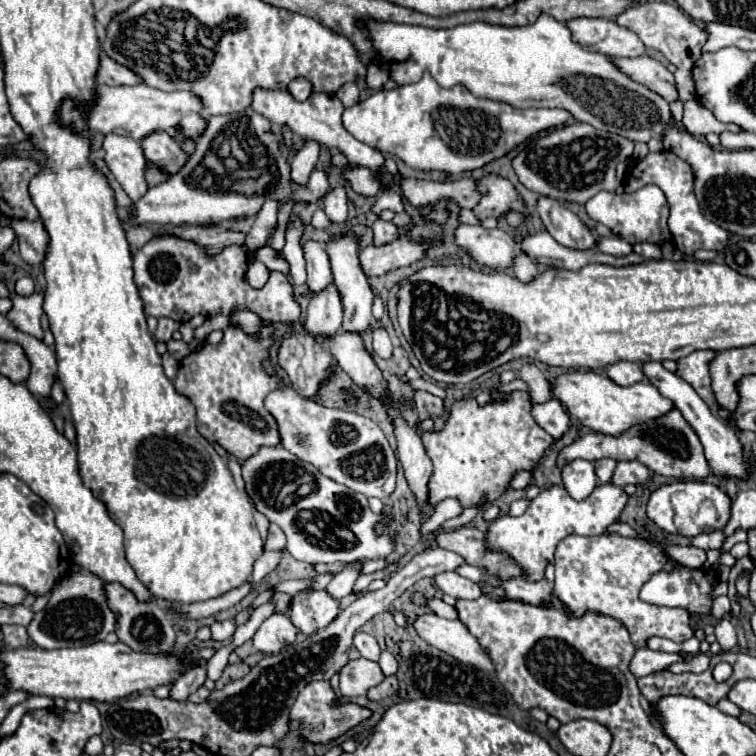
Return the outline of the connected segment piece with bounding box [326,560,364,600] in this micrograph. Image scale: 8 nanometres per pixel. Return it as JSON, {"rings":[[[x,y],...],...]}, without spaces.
{"rings":[[[356,560],[356,562],[350,562],[350,564],[346,564],[344,566],[344,570],[342,572],[338,572],[338,574],[334,574],[334,578],[332,578],[332,582],[328,584],[328,592],[332,594],[332,598],[344,598],[344,596],[348,596],[350,592],[352,592],[352,588],[354,588],[354,582],[358,580],[358,576],[362,574],[362,564],[364,564],[364,560]]]}

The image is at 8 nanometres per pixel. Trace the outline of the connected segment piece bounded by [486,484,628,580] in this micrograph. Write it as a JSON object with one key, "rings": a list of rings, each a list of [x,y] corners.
{"rings":[[[600,484],[588,498],[580,502],[576,502],[562,486],[552,486],[542,490],[530,502],[528,510],[522,516],[496,518],[486,532],[488,546],[492,546],[492,550],[504,550],[506,554],[512,554],[512,558],[516,558],[516,562],[520,562],[520,566],[528,570],[526,580],[536,580],[544,576],[546,562],[554,560],[554,550],[562,538],[570,534],[606,534],[606,528],[618,522],[618,516],[626,506],[626,500],[628,494],[624,492],[624,488],[614,484]]]}

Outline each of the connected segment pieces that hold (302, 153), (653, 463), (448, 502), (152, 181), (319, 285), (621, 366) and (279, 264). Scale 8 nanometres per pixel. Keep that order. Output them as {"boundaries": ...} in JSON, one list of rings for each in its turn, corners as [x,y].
{"boundaries":[[[[304,140],[302,148],[296,150],[294,158],[290,160],[290,180],[294,184],[304,186],[318,162],[318,156],[320,156],[320,144],[316,140]]],[[[678,410],[668,412],[664,418],[656,418],[656,422],[644,422],[640,426],[632,426],[622,436],[606,436],[598,432],[590,432],[570,446],[566,446],[558,456],[558,466],[564,466],[564,462],[570,462],[574,458],[584,460],[600,460],[600,458],[612,458],[612,460],[638,460],[642,462],[650,472],[668,476],[668,478],[698,478],[704,480],[710,474],[710,466],[704,458],[704,450],[700,444],[700,438],[694,434],[692,426],[682,418]]],[[[446,498],[446,500],[440,502],[440,504],[434,508],[434,512],[420,524],[420,536],[428,536],[430,532],[438,530],[446,520],[450,520],[450,518],[454,518],[454,516],[458,516],[458,514],[462,514],[460,502],[458,502],[456,498]]],[[[146,162],[146,172],[144,172],[144,176],[146,176],[146,184],[148,184],[148,186],[156,186],[156,184],[166,182],[166,180],[170,178],[168,172],[164,172],[162,168],[158,168],[158,166],[152,164],[152,162]]],[[[306,242],[304,246],[304,258],[308,266],[308,288],[310,292],[322,292],[330,286],[332,282],[332,272],[330,272],[330,262],[324,246],[320,242]]],[[[616,362],[606,368],[606,376],[618,386],[632,386],[644,378],[640,362]]],[[[264,244],[262,248],[254,250],[252,258],[254,258],[254,260],[260,260],[268,270],[280,270],[280,272],[288,274],[288,268],[290,268],[290,266],[288,266],[286,258],[280,256],[280,254],[270,246],[270,244]]]]}

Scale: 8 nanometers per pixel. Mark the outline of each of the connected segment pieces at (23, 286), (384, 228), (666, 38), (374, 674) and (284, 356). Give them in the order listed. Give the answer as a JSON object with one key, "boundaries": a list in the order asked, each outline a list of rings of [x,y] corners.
{"boundaries":[[[[28,276],[20,278],[16,282],[16,288],[14,290],[16,290],[18,296],[32,296],[34,294],[34,282],[32,282],[32,278],[28,278]]],[[[376,220],[372,230],[374,230],[374,246],[384,246],[384,244],[394,242],[398,238],[398,228],[392,222]]],[[[644,2],[644,4],[636,4],[632,8],[628,8],[626,12],[622,12],[616,20],[618,26],[632,30],[634,34],[638,34],[638,38],[652,50],[658,50],[662,56],[666,56],[668,62],[676,64],[676,88],[678,94],[682,98],[682,102],[686,100],[694,100],[694,86],[692,86],[692,64],[700,58],[700,42],[704,42],[704,30],[700,30],[700,26],[696,26],[690,16],[686,16],[678,6],[674,4],[666,4],[666,2]]],[[[366,658],[350,660],[340,670],[340,694],[346,698],[366,696],[366,690],[380,684],[382,680],[384,676],[376,662],[368,662]]],[[[296,322],[292,326],[292,334],[288,334],[280,346],[280,354],[278,354],[278,362],[280,366],[286,370],[290,382],[292,382],[292,388],[304,396],[304,398],[314,398],[316,396],[316,390],[320,386],[322,380],[326,380],[330,376],[330,370],[332,370],[332,354],[326,352],[320,342],[316,338],[312,338],[310,334],[304,334],[304,326],[300,322]]]]}

